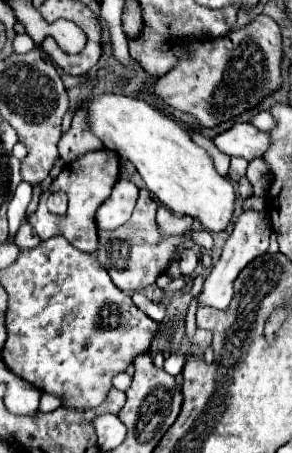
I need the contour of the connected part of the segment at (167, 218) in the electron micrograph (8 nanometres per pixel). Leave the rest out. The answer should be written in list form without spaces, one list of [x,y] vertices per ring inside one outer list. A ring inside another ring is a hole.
[[[158,207],[158,217],[156,217],[160,231],[164,235],[178,235],[186,231],[203,231],[205,228],[197,219],[190,219],[188,215],[174,215],[168,207]]]

